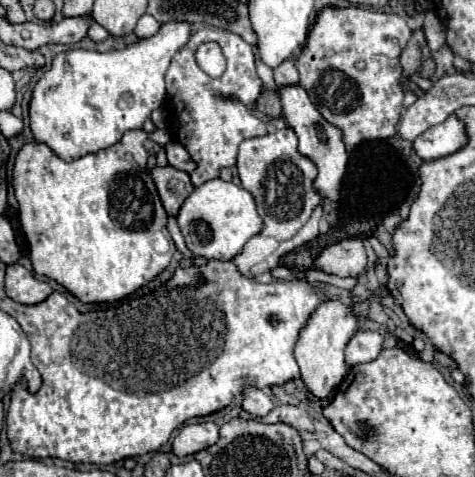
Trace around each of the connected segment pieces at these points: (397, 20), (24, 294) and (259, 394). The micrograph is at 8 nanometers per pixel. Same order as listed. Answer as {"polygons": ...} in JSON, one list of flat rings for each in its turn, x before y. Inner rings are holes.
{"polygons":[[[325,7,315,25,309,31,307,43,297,59,297,69,301,75,299,85,309,93,309,99,319,109,319,113,335,127,343,129,343,141,347,151,353,151,361,141,387,139,397,131,397,121,403,109,403,89,401,89,401,63,399,55,411,37,411,29,405,19,395,13,367,11,359,7],[363,59,365,67,357,69,355,63]],[[13,263,13,265,7,265,5,293,17,303,35,305,47,299,49,293,53,293,53,289,49,283,35,279,33,273,27,271,23,265]],[[251,385,243,389,243,409,249,411,251,415,263,417,273,409,273,405,275,403,273,403,271,395,267,395,265,391,261,391,257,387,251,387]]]}

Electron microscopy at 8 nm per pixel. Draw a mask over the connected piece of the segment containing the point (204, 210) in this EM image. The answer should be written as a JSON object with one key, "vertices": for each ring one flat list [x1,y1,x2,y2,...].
{"vertices":[[219,177,195,187,195,191,185,199,177,221,193,255,217,261,231,261,243,251,245,243,263,229,263,221,257,213,253,195,247,189]]}

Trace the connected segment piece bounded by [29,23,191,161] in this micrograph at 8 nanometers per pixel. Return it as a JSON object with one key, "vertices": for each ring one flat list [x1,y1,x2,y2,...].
{"vertices":[[165,23,161,25,161,31,157,35,141,39,141,43,129,45,123,51,99,53,99,51,73,49,67,53,59,53,53,59,53,67,37,81,29,105,31,131,35,135,35,141,49,145,53,153,63,161,71,161,71,157,79,159,83,155,95,153,99,149,117,143,125,131,141,129,151,111,163,107,167,99,165,71,171,63,171,57,187,43,189,35,191,35,189,23]]}

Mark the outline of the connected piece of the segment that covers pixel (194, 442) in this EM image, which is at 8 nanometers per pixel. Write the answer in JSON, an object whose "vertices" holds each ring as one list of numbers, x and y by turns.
{"vertices":[[211,421,191,423,185,425,173,439,173,453,177,457,187,457,217,443,217,439,219,439,219,427,215,423]]}

